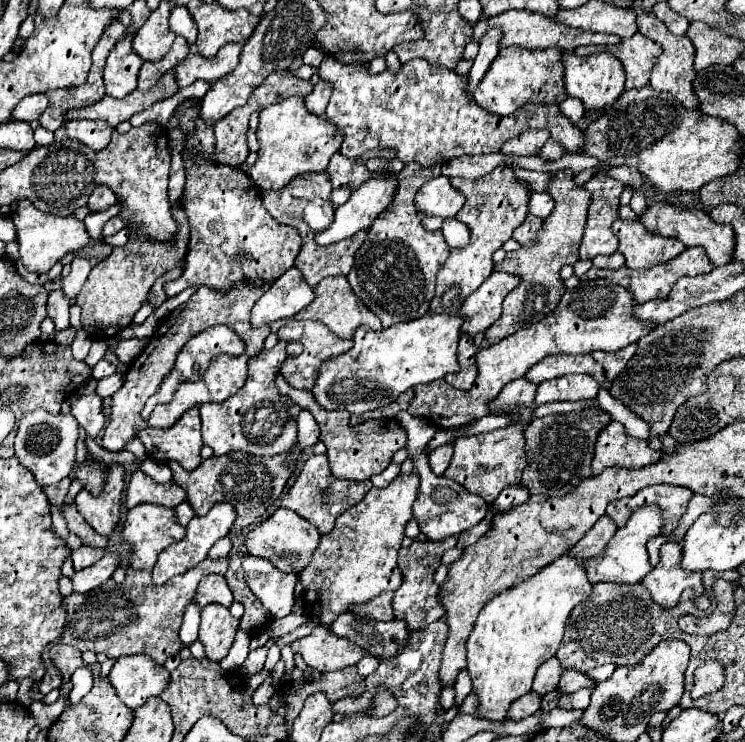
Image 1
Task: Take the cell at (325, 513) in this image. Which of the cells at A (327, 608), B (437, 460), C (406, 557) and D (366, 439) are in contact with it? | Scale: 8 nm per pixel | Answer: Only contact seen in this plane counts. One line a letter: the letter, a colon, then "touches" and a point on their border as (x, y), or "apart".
A: touches (345, 511)
B: apart
C: apart
D: touches (342, 477)

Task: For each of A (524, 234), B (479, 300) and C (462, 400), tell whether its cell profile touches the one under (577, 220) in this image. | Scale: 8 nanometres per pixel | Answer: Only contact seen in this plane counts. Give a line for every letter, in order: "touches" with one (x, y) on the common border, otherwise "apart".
A: touches (537, 237)
B: touches (505, 296)
C: touches (528, 325)

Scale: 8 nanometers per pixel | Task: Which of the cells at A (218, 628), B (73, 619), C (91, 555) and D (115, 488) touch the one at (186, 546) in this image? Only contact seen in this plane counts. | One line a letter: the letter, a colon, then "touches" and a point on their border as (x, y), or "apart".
A: apart
B: touches (174, 575)
C: apart
D: apart

